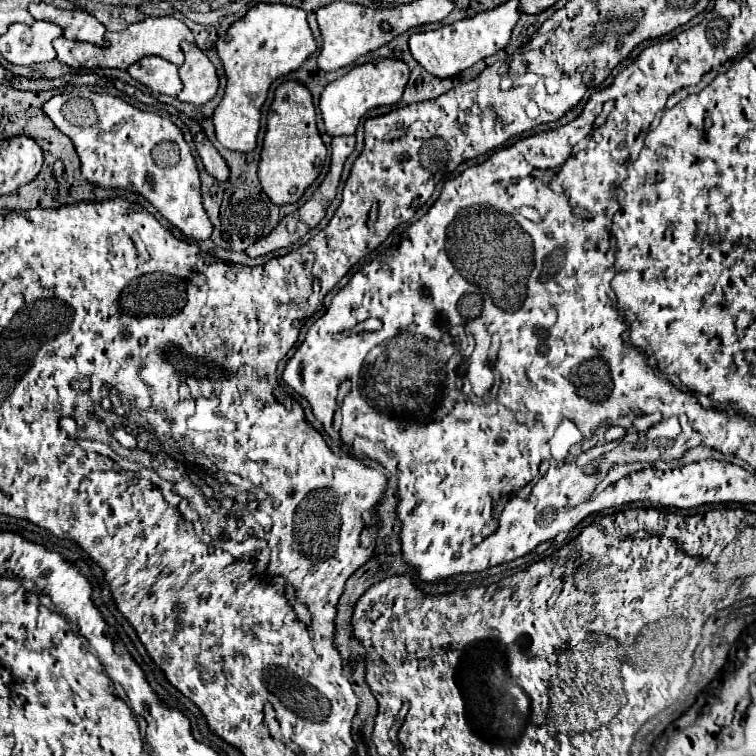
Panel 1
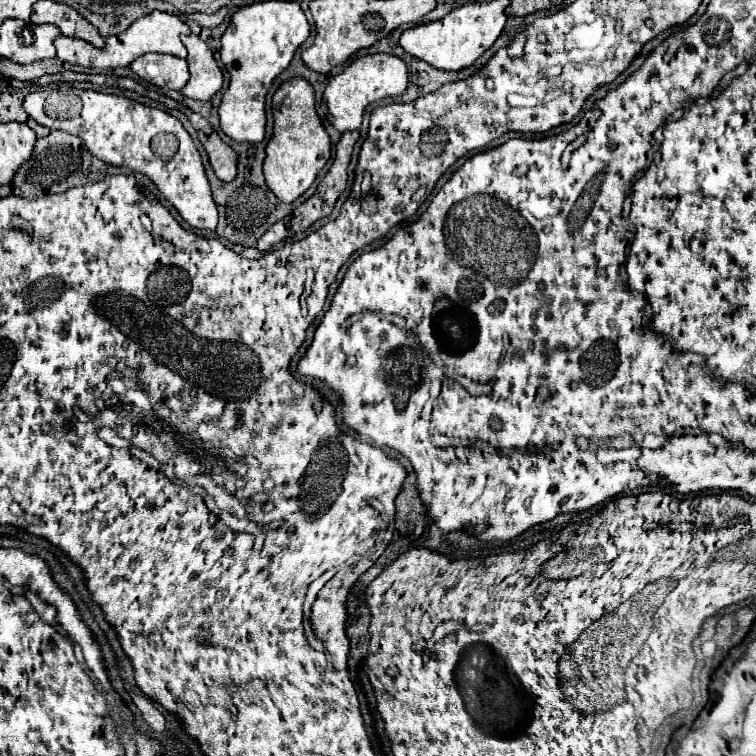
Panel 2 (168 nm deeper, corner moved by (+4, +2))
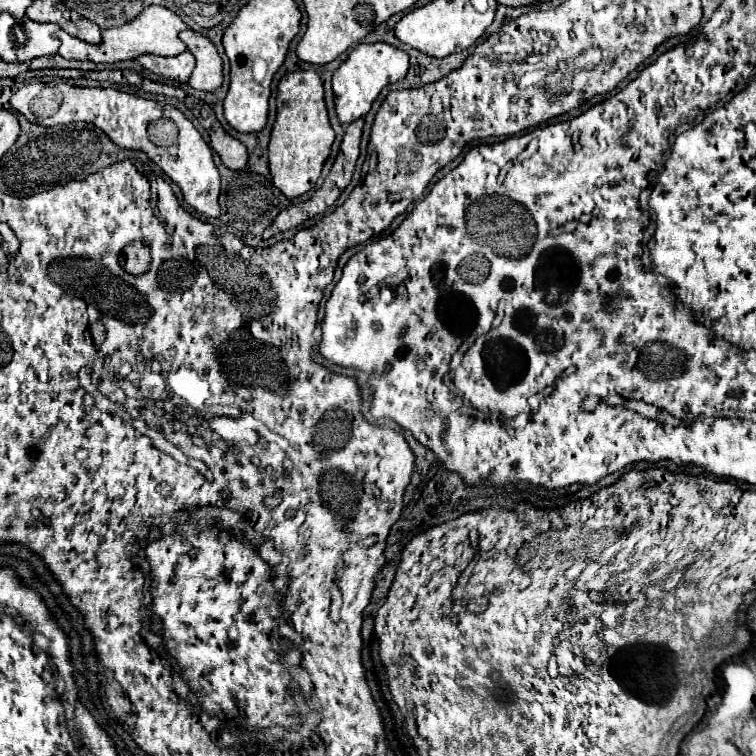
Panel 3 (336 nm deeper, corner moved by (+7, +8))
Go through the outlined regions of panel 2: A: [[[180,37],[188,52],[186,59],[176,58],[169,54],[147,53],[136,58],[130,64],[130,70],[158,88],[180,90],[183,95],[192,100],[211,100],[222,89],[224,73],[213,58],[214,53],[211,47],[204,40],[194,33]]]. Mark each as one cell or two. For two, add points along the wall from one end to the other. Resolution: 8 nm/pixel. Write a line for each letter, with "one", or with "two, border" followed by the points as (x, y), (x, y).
A: two, border (186, 58), (189, 77), (180, 91)

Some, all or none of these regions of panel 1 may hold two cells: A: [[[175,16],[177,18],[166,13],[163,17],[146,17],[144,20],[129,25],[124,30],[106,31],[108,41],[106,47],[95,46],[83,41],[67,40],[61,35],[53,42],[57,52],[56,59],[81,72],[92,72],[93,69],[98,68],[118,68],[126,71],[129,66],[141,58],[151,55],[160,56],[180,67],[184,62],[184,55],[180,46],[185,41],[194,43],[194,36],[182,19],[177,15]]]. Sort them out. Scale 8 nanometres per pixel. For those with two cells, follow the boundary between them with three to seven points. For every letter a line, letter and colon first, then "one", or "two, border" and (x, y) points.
A: one

